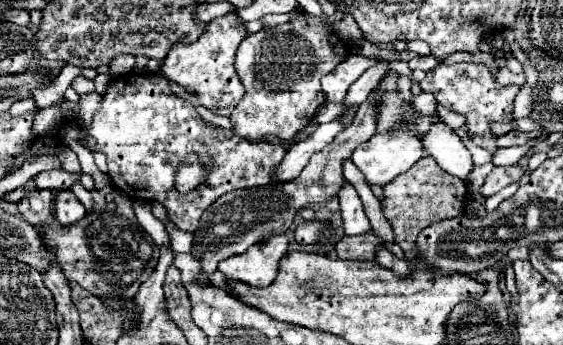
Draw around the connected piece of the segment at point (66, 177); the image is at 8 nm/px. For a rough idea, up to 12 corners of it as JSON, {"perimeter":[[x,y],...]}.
{"perimeter":[[63,168],[41,172],[35,184],[47,190],[67,190],[79,174]]}

